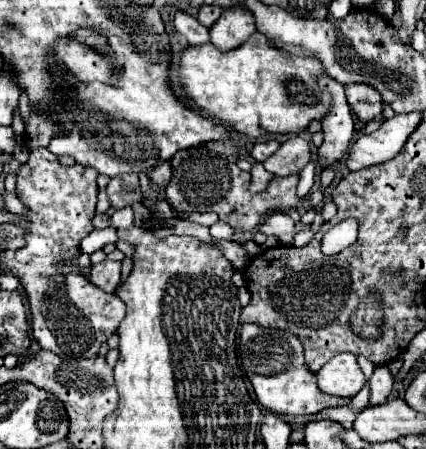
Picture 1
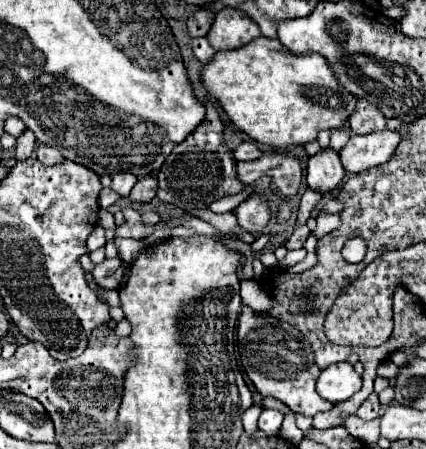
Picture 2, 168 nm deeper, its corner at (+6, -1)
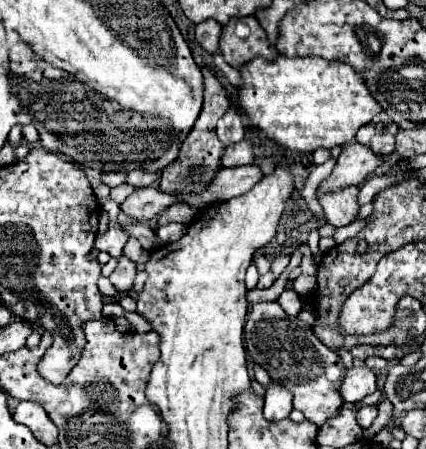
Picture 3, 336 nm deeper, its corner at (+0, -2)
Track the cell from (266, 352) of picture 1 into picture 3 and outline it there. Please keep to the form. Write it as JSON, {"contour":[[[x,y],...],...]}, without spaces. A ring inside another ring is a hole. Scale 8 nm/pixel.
{"contour":[[[260,301],[250,307],[244,341],[252,361],[264,367],[274,383],[284,385],[294,395],[294,409],[302,411],[308,421],[320,427],[342,407],[344,401],[338,395],[338,383],[342,381],[344,365],[340,357],[320,343],[310,327],[306,329],[304,321],[286,315],[276,301]]]}

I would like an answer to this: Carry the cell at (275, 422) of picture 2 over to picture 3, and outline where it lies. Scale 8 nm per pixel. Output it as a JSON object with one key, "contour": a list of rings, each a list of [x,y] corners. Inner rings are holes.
{"contour":[[[272,383],[266,389],[266,397],[264,397],[264,417],[266,417],[266,421],[282,421],[290,415],[290,411],[292,411],[290,393],[284,387],[278,387],[276,383]]]}

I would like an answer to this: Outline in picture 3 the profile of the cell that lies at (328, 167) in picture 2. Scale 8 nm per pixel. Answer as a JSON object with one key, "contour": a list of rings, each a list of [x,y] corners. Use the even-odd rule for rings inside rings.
{"contour":[[[344,187],[340,191],[322,191],[316,189],[316,197],[324,209],[324,217],[328,223],[334,227],[344,227],[354,221],[358,213],[356,197],[358,197],[358,187]]]}

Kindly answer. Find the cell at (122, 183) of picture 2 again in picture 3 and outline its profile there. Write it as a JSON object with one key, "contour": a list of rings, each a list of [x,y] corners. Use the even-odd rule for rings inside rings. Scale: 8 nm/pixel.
{"contour":[[[130,171],[128,175],[126,175],[126,183],[128,185],[132,185],[132,187],[148,187],[148,185],[152,185],[154,181],[158,179],[158,175],[150,175],[150,173],[146,173],[146,171]]]}

